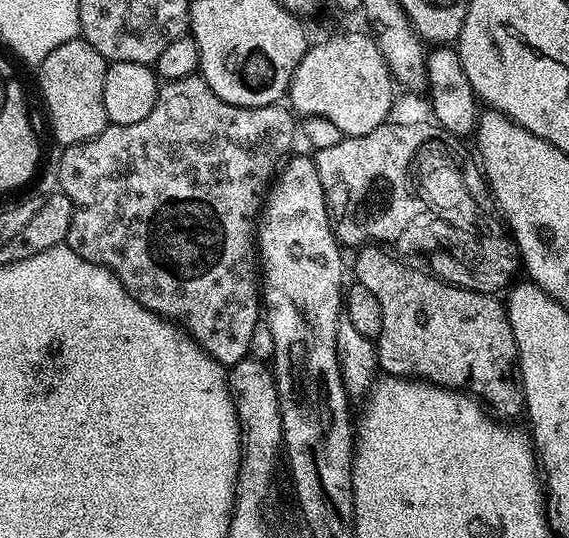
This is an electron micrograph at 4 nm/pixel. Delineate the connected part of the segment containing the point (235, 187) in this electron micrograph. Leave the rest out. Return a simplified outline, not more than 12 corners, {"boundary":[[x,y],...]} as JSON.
{"boundary":[[200,75],[59,150],[66,244],[225,367],[298,121]]}

